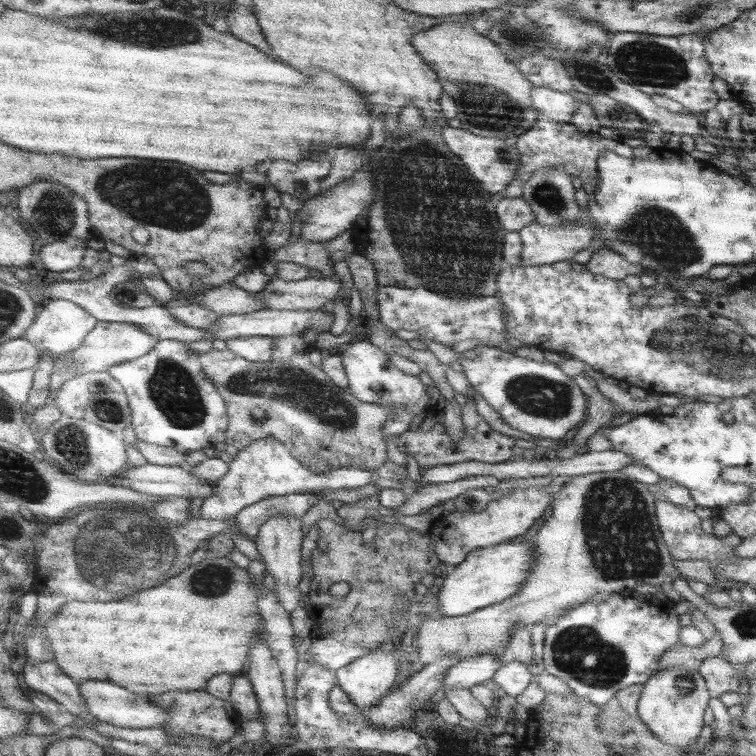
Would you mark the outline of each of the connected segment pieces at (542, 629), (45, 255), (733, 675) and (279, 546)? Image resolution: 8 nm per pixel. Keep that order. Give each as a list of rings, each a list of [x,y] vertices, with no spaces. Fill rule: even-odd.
[[[535,624],[535,626],[533,626],[535,660],[533,660],[533,666],[531,666],[531,674],[533,674],[537,680],[533,680],[531,686],[525,690],[525,696],[529,696],[529,698],[517,698],[517,702],[519,702],[521,706],[525,706],[527,710],[531,710],[531,712],[535,712],[535,710],[545,702],[545,698],[549,696],[549,692],[543,690],[541,684],[539,684],[539,676],[541,676],[543,672],[547,672],[547,670],[545,670],[545,640],[547,640],[547,630],[549,630],[549,628],[551,628],[551,624]]]
[[[73,242],[47,244],[39,250],[39,262],[43,264],[43,268],[47,272],[51,272],[55,276],[59,272],[79,268],[85,258],[85,250],[87,250],[85,246],[77,246]]]
[[[721,656],[705,658],[703,664],[699,666],[697,674],[703,676],[705,688],[711,692],[713,698],[719,698],[725,692],[737,692],[739,686],[741,686],[739,684],[741,674],[731,670],[729,664],[725,662],[725,658],[721,658]]]
[[[277,516],[265,522],[259,530],[259,536],[255,540],[259,554],[263,556],[263,562],[267,564],[267,572],[275,578],[275,588],[277,596],[281,598],[283,606],[293,612],[299,608],[299,600],[303,592],[299,592],[299,582],[301,582],[301,548],[303,548],[303,532],[301,532],[301,518],[293,516]]]

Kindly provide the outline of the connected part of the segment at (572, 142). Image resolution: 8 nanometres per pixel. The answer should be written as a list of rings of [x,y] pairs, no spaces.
[[[541,114],[537,124],[525,132],[519,140],[517,146],[523,152],[523,160],[525,160],[525,168],[521,170],[521,178],[517,184],[513,184],[511,188],[507,188],[507,198],[523,198],[523,188],[527,184],[527,180],[531,180],[531,176],[541,170],[541,168],[557,168],[557,170],[565,170],[567,174],[571,174],[573,178],[581,178],[581,182],[591,182],[591,180],[599,180],[599,160],[605,152],[617,152],[619,156],[627,156],[633,158],[633,148],[617,142],[617,140],[609,140],[603,138],[599,134],[589,134],[583,132],[581,128],[577,128],[575,124],[567,124],[567,122],[557,122],[551,116]]]

